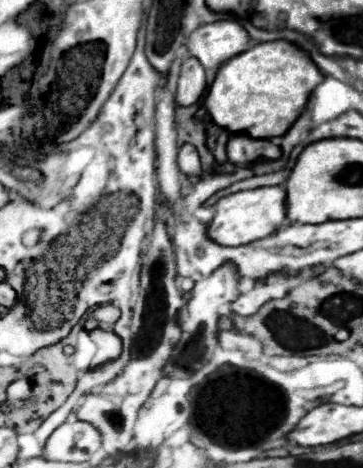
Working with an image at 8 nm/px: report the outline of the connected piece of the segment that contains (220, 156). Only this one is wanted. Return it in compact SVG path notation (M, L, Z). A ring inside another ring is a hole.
M220 132L215 149L213 150L213 155L215 155L215 161L217 161L219 165L223 165L223 163L227 160L226 155L227 139L228 139L228 133Z

